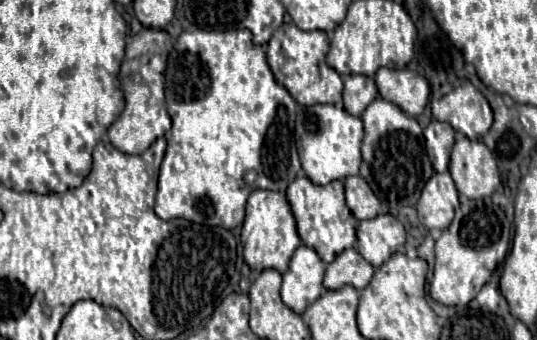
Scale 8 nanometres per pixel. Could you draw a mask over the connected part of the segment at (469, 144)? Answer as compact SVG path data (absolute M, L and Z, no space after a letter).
M456 134L450 174L458 192L466 198L492 196L500 186L500 172L490 148L482 140L470 140L464 134Z

